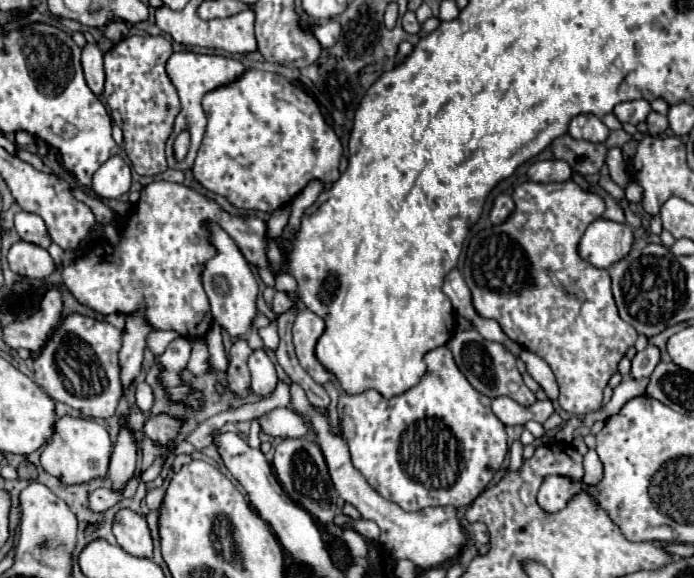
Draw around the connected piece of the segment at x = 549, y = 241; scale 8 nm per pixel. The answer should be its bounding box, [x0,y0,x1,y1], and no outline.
[464,181,638,417]

